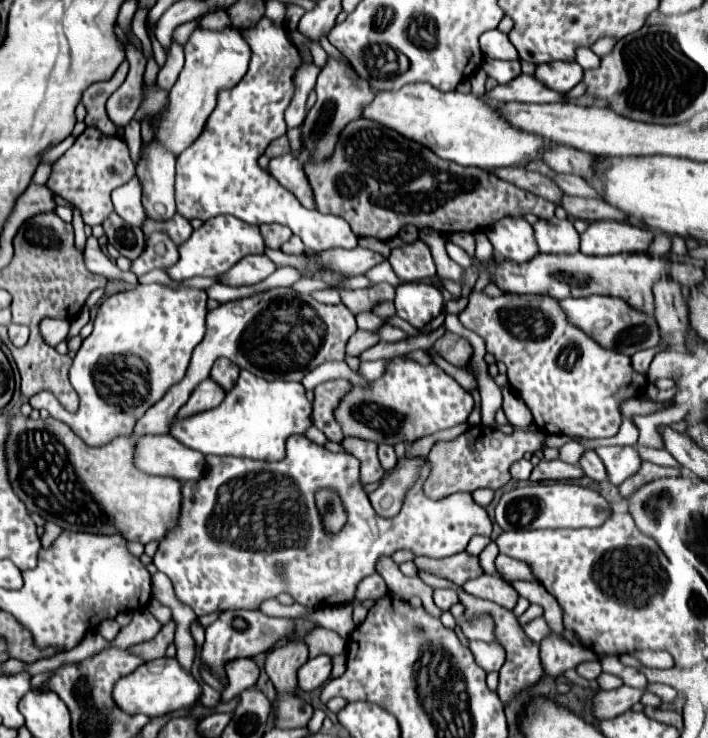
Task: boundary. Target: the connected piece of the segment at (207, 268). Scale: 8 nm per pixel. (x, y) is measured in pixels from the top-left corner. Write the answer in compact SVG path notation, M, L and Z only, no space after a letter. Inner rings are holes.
M217 216L213 220L207 220L197 232L191 234L187 242L181 244L179 262L167 268L165 272L175 282L183 282L193 276L219 276L225 274L229 268L233 268L241 258L263 252L265 252L265 240L257 226L245 224L235 216Z

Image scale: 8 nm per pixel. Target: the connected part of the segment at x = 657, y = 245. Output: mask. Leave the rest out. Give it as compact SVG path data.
M657 232L651 240L651 246L649 246L649 254L651 256L665 256L669 252L669 236L663 234L663 232Z

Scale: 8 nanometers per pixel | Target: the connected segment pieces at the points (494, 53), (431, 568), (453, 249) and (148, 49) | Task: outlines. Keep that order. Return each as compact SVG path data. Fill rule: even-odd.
M489 30L481 34L479 40L481 40L483 54L489 58L497 58L497 60L517 60L519 58L515 46L509 42L507 34L503 34L501 30Z
M461 552L451 558L441 558L441 560L417 556L413 562L417 564L417 568L421 568L421 572L429 572L439 578L445 578L445 580L453 582L455 586L463 586L467 580L483 574L483 570L479 566L479 558L467 556L467 552ZM467 566L469 566L469 574L467 574Z
M447 242L447 254L451 256L451 260L455 260L459 266L463 266L463 268L469 268L471 264L473 264L473 258L463 250L463 248L459 248L457 244L453 244L453 242Z
M139 8L132 20L132 31L141 41L142 51L145 58L148 60L152 56L152 46L146 30L147 16L148 10Z

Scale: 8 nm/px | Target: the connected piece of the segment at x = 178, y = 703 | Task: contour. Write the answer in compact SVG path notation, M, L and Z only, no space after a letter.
M155 658L145 662L141 668L137 668L137 672L125 676L125 680L121 680L113 690L113 698L117 700L119 708L125 708L129 714L145 714L149 718L191 708L201 700L201 694L201 684L179 664L177 658Z

